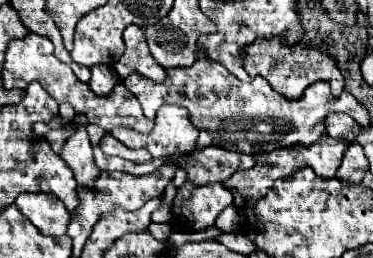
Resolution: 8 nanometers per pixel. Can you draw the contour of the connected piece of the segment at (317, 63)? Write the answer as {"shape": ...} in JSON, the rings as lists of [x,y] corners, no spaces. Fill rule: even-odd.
{"shape":[[[260,38],[256,42],[252,42],[250,46],[244,48],[244,70],[254,78],[254,76],[262,76],[268,80],[268,84],[280,92],[282,96],[286,98],[300,98],[302,92],[318,82],[318,80],[324,80],[330,84],[330,90],[332,90],[332,96],[338,98],[342,92],[344,92],[344,76],[342,72],[338,70],[336,62],[316,50],[316,48],[308,48],[308,46],[300,46],[300,44],[294,44],[294,46],[282,46],[282,40],[280,38]]]}

